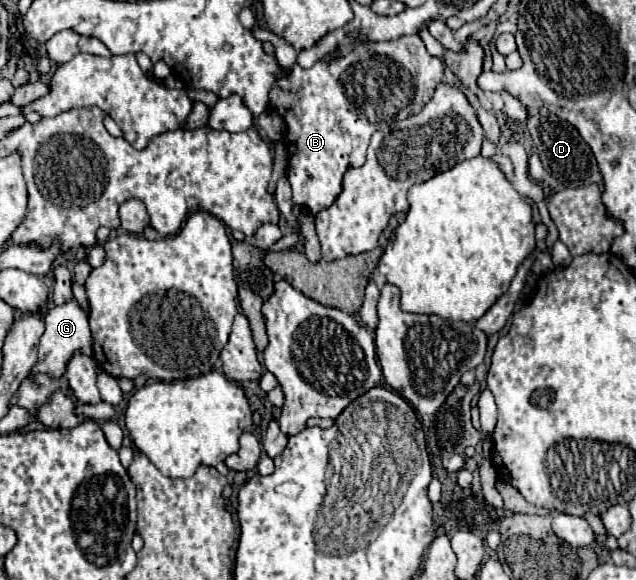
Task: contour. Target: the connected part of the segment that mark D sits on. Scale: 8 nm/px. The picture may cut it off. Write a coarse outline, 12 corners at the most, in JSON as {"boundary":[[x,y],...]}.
{"boundary":[[556,114],[528,128],[544,170],[568,188],[602,184],[578,130]]}

